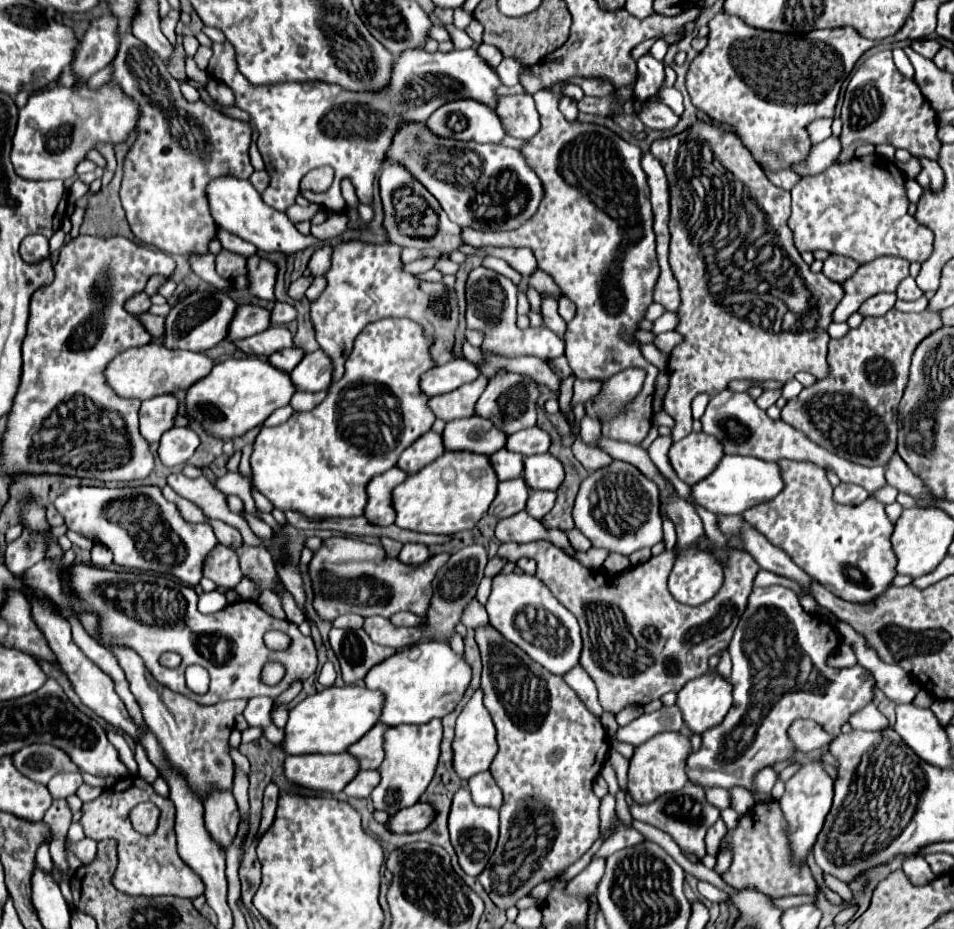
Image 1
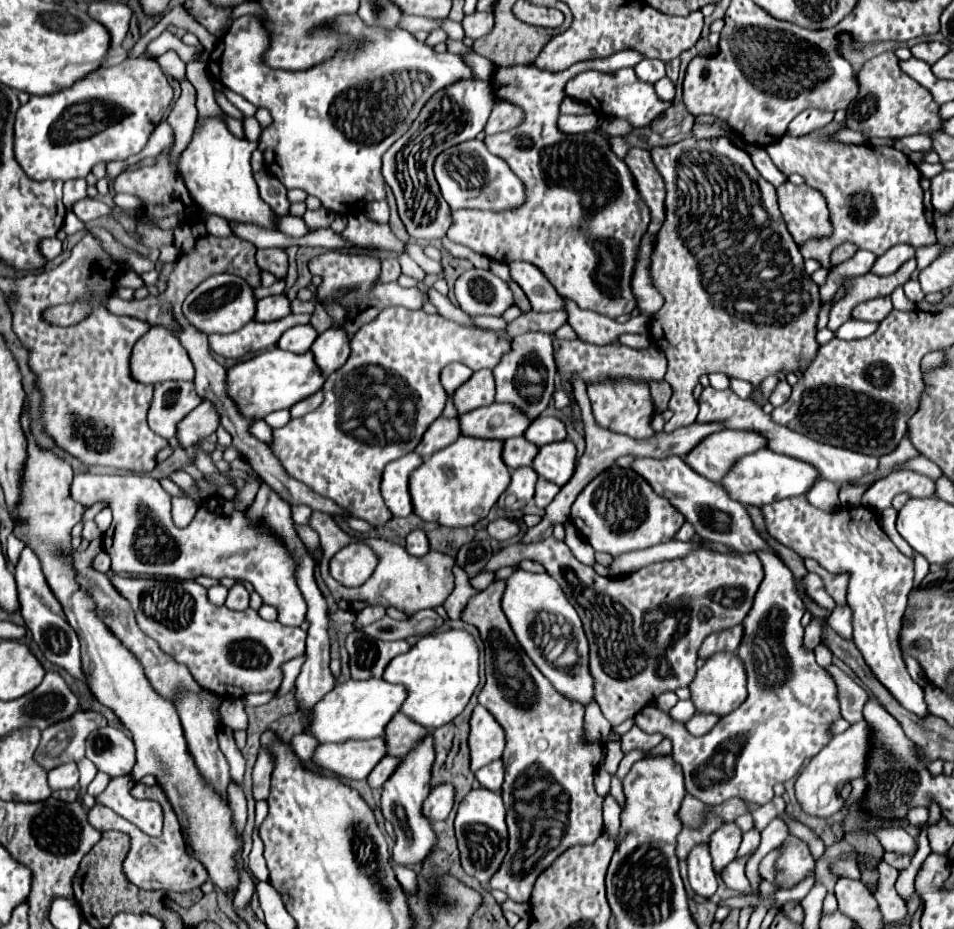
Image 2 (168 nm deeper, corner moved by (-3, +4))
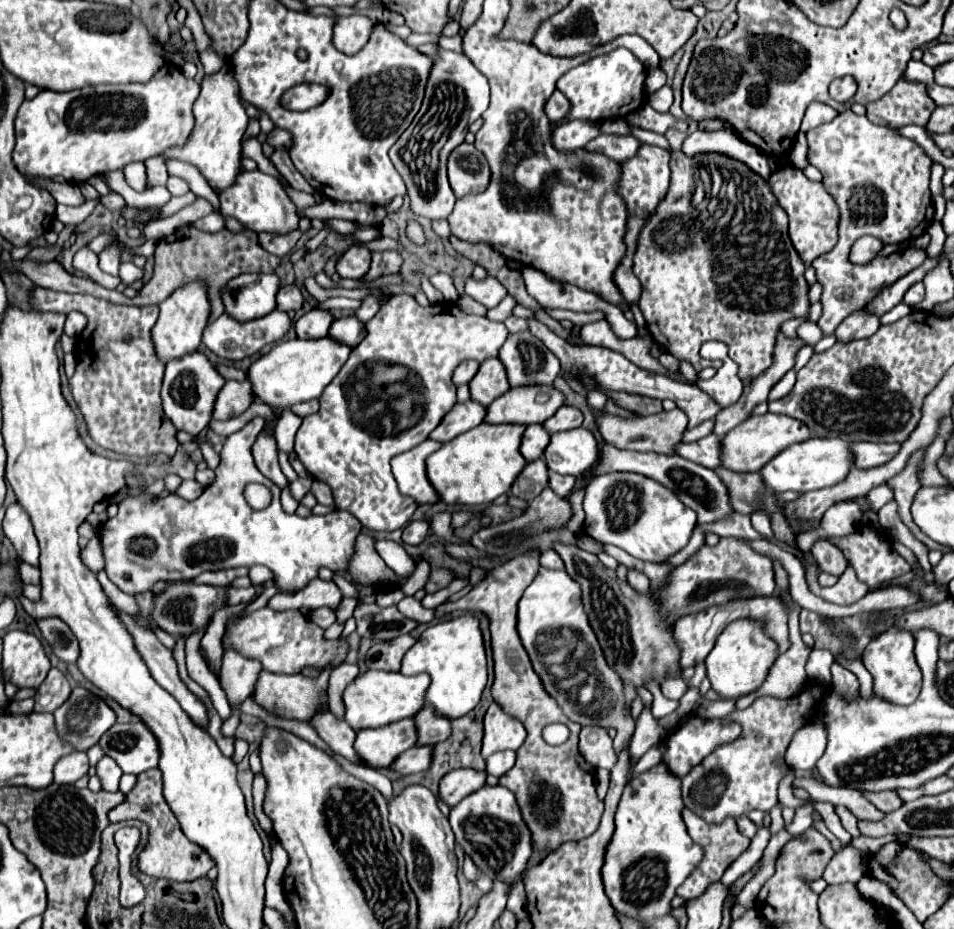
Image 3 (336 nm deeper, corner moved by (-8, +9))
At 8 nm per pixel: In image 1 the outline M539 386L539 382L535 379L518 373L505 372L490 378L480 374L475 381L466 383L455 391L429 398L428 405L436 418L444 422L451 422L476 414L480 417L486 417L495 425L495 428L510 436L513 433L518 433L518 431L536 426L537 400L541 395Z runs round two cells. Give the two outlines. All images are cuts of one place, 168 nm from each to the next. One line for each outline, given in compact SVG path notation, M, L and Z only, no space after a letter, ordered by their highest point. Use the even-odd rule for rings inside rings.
M518 373L496 374L489 378L487 388L479 397L475 406L475 414L486 417L495 425L495 428L500 429L508 436L536 426L537 400L541 395L539 386L539 382L535 379Z
M480 374L475 381L466 383L455 391L429 398L428 405L436 418L444 422L471 417L475 414L475 406L487 388L488 381L488 377Z

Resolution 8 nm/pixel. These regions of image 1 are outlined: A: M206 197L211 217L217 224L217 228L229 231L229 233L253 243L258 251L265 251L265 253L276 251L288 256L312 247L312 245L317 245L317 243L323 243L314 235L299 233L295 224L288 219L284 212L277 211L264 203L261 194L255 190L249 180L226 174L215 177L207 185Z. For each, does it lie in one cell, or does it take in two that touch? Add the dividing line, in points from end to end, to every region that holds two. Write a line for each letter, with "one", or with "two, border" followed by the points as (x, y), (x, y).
A: one

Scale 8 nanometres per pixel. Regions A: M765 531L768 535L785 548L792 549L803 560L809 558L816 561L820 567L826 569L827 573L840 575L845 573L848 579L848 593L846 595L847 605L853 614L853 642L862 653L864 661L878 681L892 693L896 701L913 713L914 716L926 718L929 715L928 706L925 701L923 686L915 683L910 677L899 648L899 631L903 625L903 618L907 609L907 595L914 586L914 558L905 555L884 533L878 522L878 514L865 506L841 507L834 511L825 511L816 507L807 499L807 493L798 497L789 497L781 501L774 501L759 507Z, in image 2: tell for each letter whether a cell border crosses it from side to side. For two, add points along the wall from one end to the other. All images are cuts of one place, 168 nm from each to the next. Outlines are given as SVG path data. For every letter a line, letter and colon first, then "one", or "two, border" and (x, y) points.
A: one

